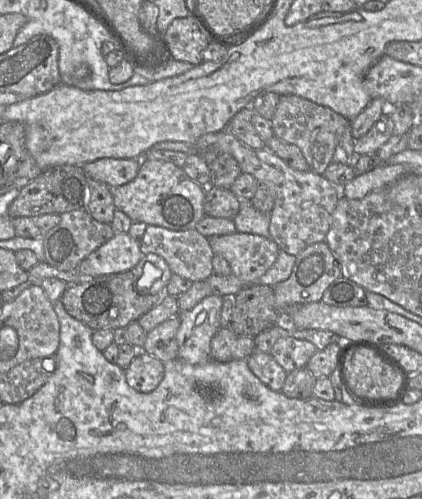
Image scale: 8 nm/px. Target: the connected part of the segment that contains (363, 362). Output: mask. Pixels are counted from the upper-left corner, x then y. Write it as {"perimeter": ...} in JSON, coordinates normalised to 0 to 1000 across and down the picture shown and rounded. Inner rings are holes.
{"perimeter":[[[848,697],[825,715],[818,729],[818,754],[846,790],[884,804],[943,798],[960,776],[960,756],[948,733],[934,723],[910,721],[872,697]]]}

